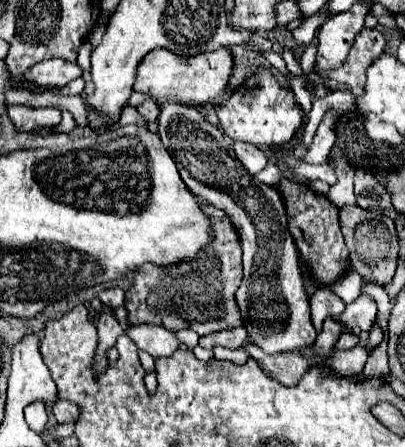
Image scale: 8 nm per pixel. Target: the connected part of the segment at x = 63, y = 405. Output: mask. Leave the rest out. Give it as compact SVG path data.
M59 399L53 406L53 414L58 423L69 423L77 421L80 411L74 403Z

